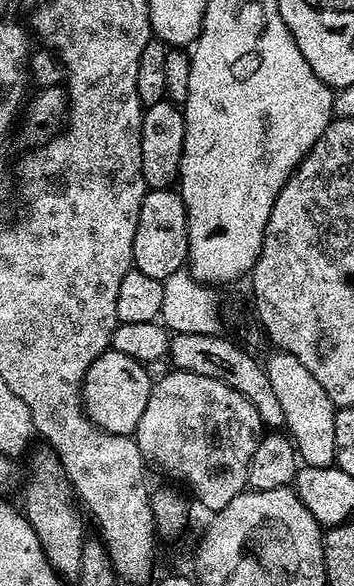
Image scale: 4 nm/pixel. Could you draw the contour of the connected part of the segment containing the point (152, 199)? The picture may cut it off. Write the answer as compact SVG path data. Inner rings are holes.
M174 188L148 189L141 203L141 215L137 215L137 235L133 235L132 266L141 271L141 275L150 275L163 282L173 271L187 265L187 208L183 198Z

